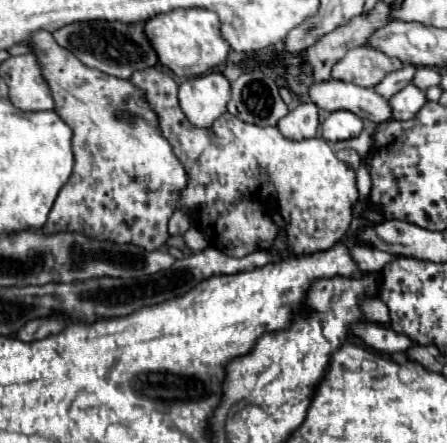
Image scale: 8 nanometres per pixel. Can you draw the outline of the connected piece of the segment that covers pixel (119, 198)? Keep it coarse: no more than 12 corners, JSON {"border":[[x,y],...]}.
{"border":[[31,47],[73,173],[43,231],[159,249],[183,165],[127,79]]}

